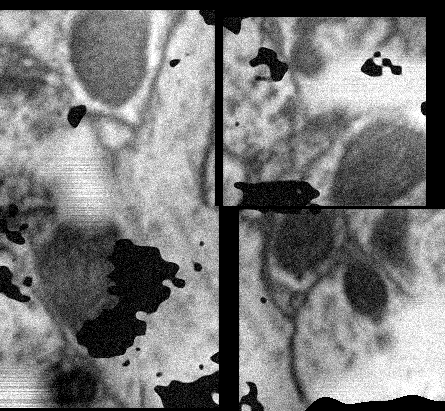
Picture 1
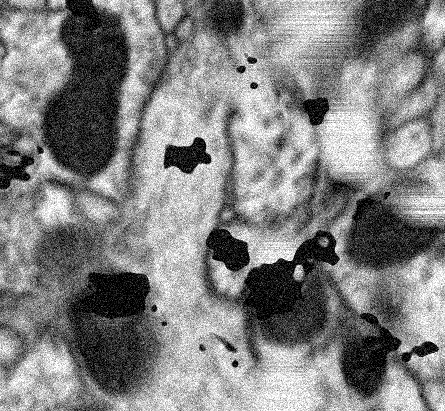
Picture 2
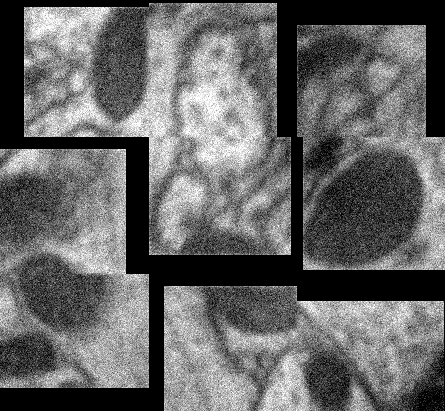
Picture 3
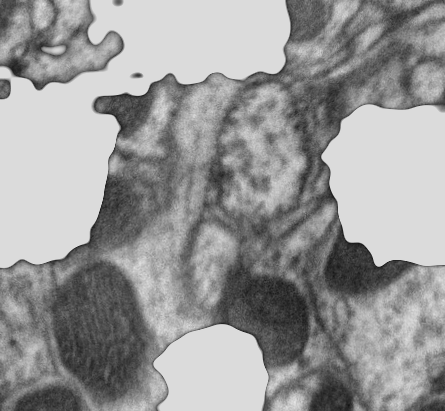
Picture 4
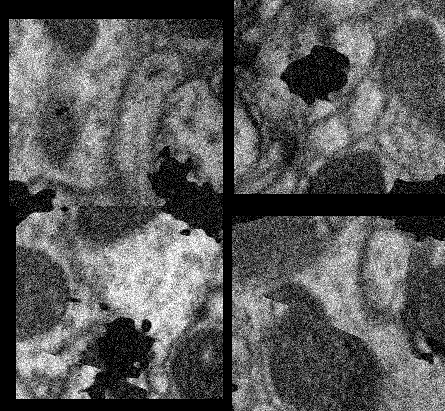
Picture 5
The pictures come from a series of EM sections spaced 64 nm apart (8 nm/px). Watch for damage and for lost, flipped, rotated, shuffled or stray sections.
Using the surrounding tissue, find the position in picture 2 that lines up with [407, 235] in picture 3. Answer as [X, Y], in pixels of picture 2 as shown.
[434, 236]

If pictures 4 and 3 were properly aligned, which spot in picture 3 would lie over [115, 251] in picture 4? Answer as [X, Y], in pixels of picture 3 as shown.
[59, 246]

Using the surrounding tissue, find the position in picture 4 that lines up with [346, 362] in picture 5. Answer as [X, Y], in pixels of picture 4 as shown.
[127, 337]

